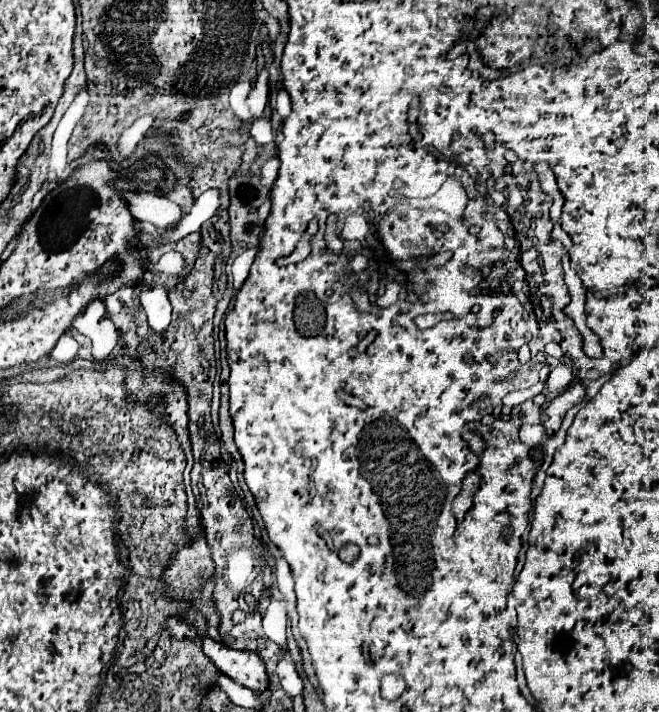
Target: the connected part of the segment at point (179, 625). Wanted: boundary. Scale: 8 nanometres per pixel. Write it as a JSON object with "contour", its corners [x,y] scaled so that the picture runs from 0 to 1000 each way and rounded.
{"contour":[[[258,868],[252,879],[255,879],[258,890],[261,890],[264,896],[270,896],[270,899],[279,899],[279,896],[294,899],[294,893],[297,893],[294,882],[291,882],[291,879],[285,879],[285,876],[279,876],[273,868]]]}

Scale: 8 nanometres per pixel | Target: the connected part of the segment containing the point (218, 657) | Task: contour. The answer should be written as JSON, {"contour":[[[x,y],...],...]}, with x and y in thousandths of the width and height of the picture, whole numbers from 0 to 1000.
{"contour":[[[310,896],[307,913],[337,947],[349,949],[361,961],[385,972],[401,972],[407,966],[407,944],[401,927],[392,919],[370,913],[349,913],[340,904],[325,902],[322,896]]]}

